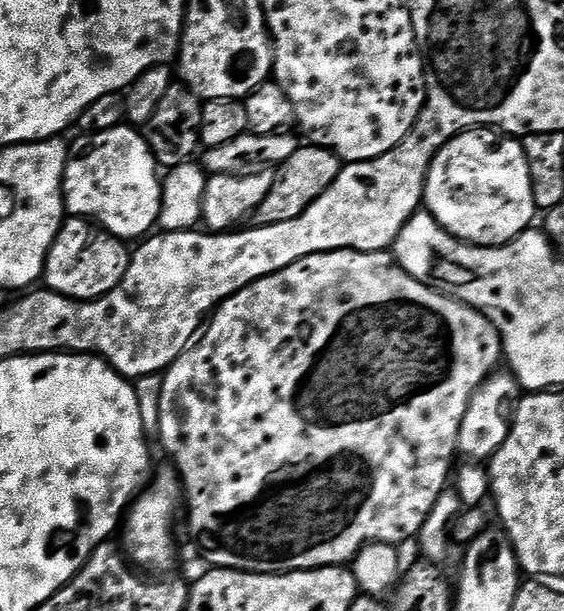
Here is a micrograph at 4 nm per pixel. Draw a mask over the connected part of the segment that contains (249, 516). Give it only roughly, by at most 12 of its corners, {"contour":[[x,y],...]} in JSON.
{"contour":[[389,251],[219,304],[157,439],[215,568],[419,535],[484,313]]}

